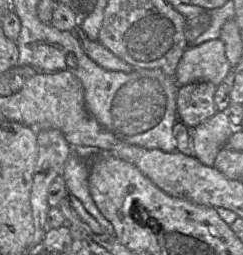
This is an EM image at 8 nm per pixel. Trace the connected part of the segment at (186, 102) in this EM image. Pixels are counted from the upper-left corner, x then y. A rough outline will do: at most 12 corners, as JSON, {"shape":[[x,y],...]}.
{"shape":[[179,86],[177,117],[196,127],[216,112],[216,86]]}

